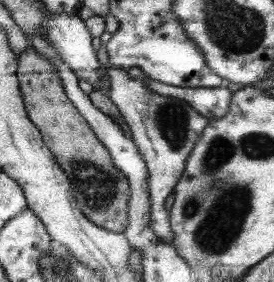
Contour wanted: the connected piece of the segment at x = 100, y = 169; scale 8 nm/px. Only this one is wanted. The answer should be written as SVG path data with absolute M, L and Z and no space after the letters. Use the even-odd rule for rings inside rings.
M30 43L25 52L17 55L18 58L18 83L25 103L26 113L29 120L40 130L42 139L51 149L55 161L63 172L67 173L71 181L73 196L76 198L79 210L101 228L111 232L123 233L128 221L127 205L130 195L130 188L126 176L113 165L110 152L106 146L96 137L96 134L87 124L82 114L73 106L69 97L65 94L61 79L54 64L39 54Z

